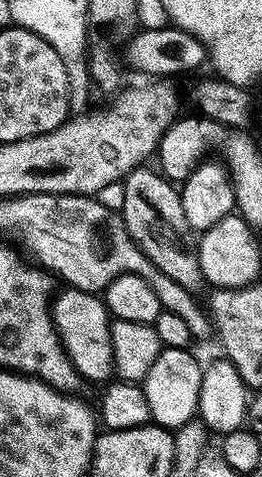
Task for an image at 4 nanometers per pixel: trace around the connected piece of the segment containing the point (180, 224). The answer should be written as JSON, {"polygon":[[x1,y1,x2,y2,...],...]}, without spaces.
{"polygon":[[149,167,132,168,125,176,123,206,119,213,121,221,143,254,147,254,147,258,151,258,151,262,155,262,163,274,179,282,179,286,188,292,200,293,200,288,205,284,205,275,197,257,198,241,189,227,187,217,183,215,180,191,156,167]]}

